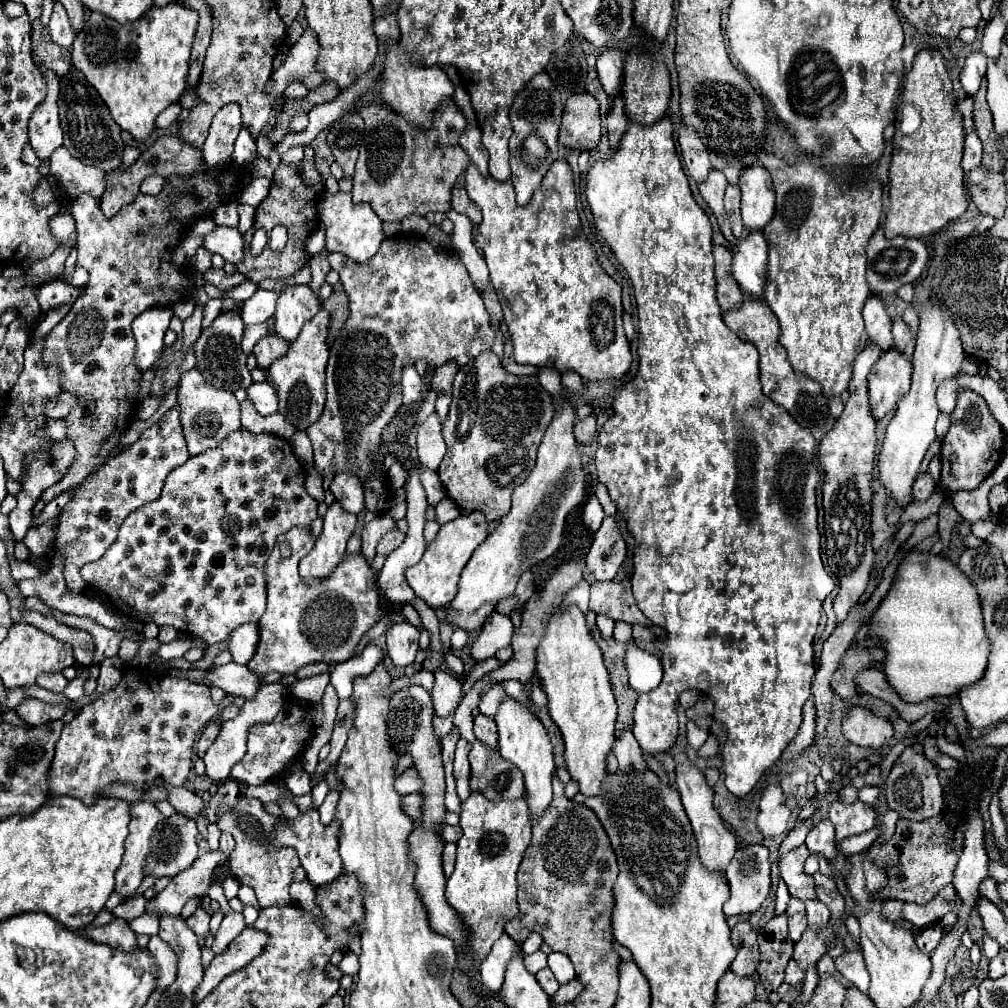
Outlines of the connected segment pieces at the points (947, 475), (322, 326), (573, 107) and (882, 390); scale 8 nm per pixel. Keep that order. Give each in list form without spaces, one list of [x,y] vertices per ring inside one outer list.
[[[964,390],[958,394],[956,410],[952,412],[952,424],[948,434],[942,440],[940,460],[942,460],[942,478],[938,488],[944,496],[952,496],[960,490],[976,490],[980,482],[1000,464],[1004,456],[1004,430],[992,416],[986,400],[972,390]]]
[[[320,306],[318,314],[304,324],[298,338],[290,344],[288,354],[272,362],[268,370],[274,384],[278,386],[278,398],[280,398],[278,412],[284,414],[284,418],[290,424],[294,424],[298,430],[306,430],[312,422],[316,422],[324,408],[324,400],[326,400],[324,368],[328,362],[328,352],[330,352],[326,344],[328,326],[330,326],[330,314]]]
[[[572,94],[566,102],[560,126],[560,142],[572,150],[592,150],[600,142],[598,100],[588,94]]]
[[[896,350],[882,354],[868,374],[868,402],[870,412],[876,420],[894,412],[900,398],[910,390],[912,364],[902,356],[896,356]]]

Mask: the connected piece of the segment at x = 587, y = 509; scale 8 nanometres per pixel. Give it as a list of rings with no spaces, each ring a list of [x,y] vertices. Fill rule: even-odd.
[[[594,494],[588,498],[588,502],[586,502],[586,506],[584,506],[582,520],[584,520],[584,524],[586,524],[586,526],[588,526],[592,532],[596,532],[596,530],[600,528],[602,520],[604,520],[602,506],[600,506],[600,502],[598,502],[598,498],[596,498]]]

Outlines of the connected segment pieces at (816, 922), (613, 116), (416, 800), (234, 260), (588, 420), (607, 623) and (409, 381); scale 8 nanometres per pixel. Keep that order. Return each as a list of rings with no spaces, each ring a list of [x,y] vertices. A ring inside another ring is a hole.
[[[806,900],[806,914],[808,914],[808,924],[812,928],[822,928],[830,920],[830,910],[820,900]]]
[[[620,94],[614,98],[614,106],[608,112],[606,122],[608,122],[608,142],[612,148],[616,148],[620,142],[620,136],[624,134],[624,130],[628,126],[628,114],[624,110],[624,100]]]
[[[418,792],[416,794],[408,794],[408,796],[402,798],[402,812],[412,820],[420,818],[420,806],[422,806],[422,798],[420,798]]]
[[[218,226],[204,238],[204,248],[212,254],[220,254],[230,264],[240,264],[244,260],[244,238],[238,228]]]
[[[586,416],[574,424],[574,436],[580,444],[590,444],[596,436],[596,416]]]
[[[596,616],[596,622],[598,622],[598,632],[600,632],[602,640],[610,642],[612,640],[612,628],[614,628],[612,620],[608,620],[608,616]]]
[[[414,364],[404,366],[402,370],[402,394],[404,394],[404,404],[410,406],[420,398],[420,390],[422,390],[422,382],[420,376],[416,372]]]

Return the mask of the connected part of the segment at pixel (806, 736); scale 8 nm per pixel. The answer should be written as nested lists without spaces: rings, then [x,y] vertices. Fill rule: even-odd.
[[[809,698],[803,708],[803,721],[795,739],[788,745],[781,755],[781,761],[787,762],[796,754],[801,753],[811,745],[815,736],[816,711],[813,698]]]

